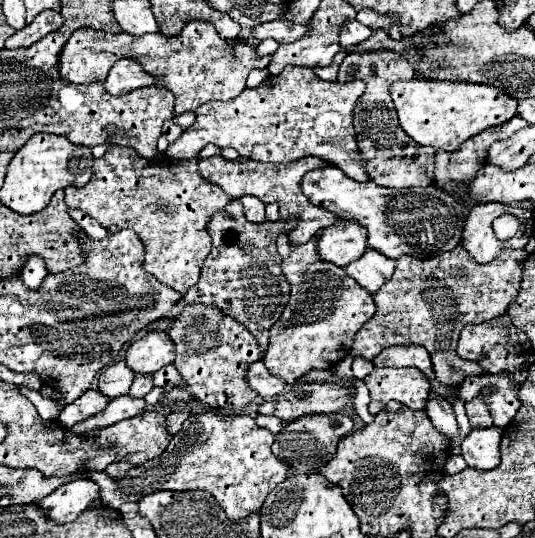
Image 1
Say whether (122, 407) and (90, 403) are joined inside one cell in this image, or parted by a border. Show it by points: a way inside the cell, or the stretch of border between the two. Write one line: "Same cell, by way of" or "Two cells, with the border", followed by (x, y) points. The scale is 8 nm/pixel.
Two cells, with the border (71, 429), (75, 424), (84, 422), (102, 412), (102, 409), (107, 407), (110, 399)

